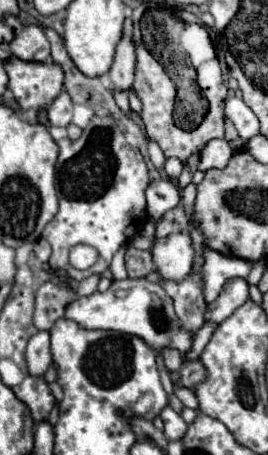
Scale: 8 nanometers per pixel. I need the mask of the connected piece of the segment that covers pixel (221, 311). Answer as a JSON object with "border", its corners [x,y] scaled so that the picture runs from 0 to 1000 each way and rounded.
{"border":[[[854,613],[840,626],[832,626],[832,640],[825,648],[772,670],[772,684],[765,684],[765,697],[802,705],[802,710],[825,710],[840,705],[884,675],[899,675],[914,662],[929,657],[929,622],[922,613]]]}

